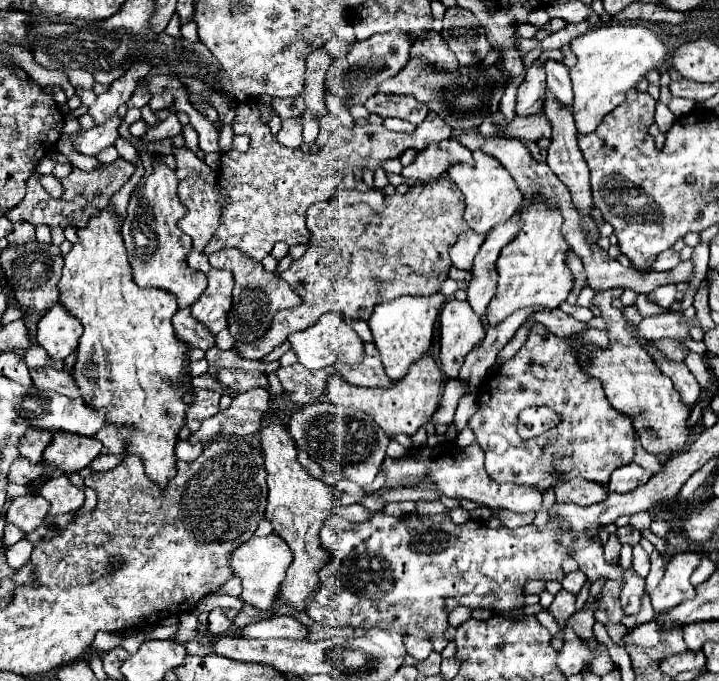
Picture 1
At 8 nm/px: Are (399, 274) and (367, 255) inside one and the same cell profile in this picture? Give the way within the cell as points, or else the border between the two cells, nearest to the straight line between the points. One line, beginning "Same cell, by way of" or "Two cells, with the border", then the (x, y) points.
Same cell, by way of (398, 267)

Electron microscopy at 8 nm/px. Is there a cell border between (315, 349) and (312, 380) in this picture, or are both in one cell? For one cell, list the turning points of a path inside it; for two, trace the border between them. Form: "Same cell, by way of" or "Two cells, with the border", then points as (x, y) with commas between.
Two cells, with the border (298, 362), (301, 365), (303, 365), (303, 367), (306, 367), (310, 370), (322, 369), (336, 364)

